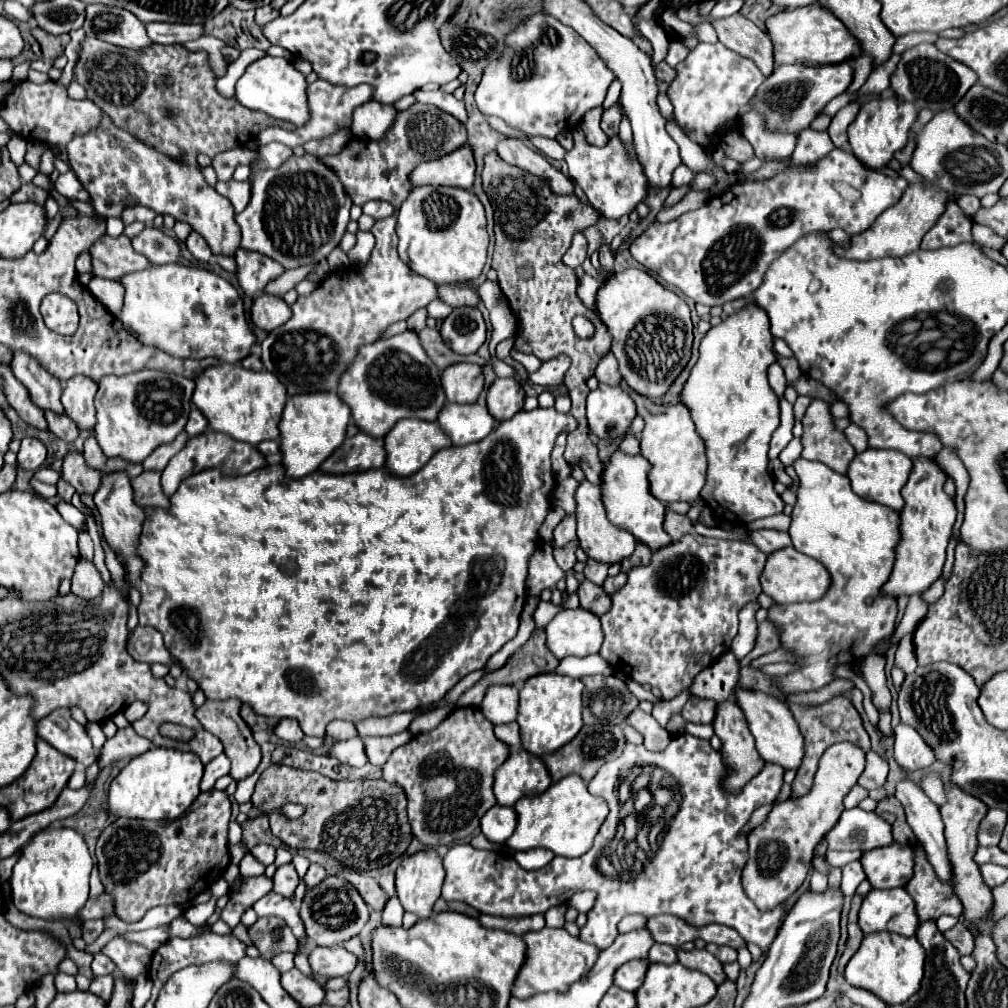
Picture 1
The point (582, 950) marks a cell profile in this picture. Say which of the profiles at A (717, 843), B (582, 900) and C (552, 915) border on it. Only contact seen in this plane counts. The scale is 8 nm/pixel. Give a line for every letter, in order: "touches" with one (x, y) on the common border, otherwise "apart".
A: touches (589, 943)
B: apart
C: touches (554, 927)

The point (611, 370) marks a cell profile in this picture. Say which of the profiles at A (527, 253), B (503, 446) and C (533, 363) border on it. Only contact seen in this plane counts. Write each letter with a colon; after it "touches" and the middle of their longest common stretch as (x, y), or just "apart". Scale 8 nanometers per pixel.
A: touches (599, 360)
B: apart
C: apart

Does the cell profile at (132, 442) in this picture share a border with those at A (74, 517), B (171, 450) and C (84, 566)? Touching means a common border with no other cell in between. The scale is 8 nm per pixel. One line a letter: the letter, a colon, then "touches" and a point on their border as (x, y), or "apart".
A: apart
B: touches (161, 446)
C: apart

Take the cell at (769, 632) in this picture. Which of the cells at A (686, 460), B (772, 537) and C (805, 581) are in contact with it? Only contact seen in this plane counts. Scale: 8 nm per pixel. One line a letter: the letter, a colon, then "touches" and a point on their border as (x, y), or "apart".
A: apart
B: apart
C: apart

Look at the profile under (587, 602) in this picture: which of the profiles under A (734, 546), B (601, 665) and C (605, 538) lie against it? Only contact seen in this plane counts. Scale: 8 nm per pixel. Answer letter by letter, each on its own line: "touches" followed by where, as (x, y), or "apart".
A: touches (609, 608)
B: apart
C: apart

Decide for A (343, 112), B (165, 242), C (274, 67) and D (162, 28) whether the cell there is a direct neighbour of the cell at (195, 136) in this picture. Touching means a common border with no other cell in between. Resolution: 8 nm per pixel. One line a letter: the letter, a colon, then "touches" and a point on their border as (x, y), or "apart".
A: touches (262, 131)
B: apart
C: touches (263, 112)
D: touches (167, 44)

